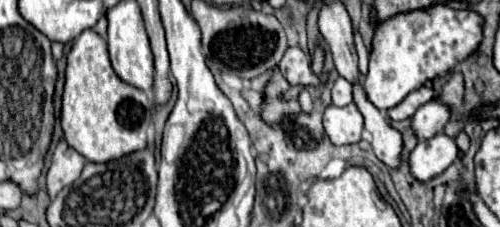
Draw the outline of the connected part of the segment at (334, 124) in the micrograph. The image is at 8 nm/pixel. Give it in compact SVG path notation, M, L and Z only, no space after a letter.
M349 104L345 108L329 106L325 108L325 118L323 118L325 132L329 140L337 146L341 144L357 144L361 140L363 132L363 120L357 104Z

